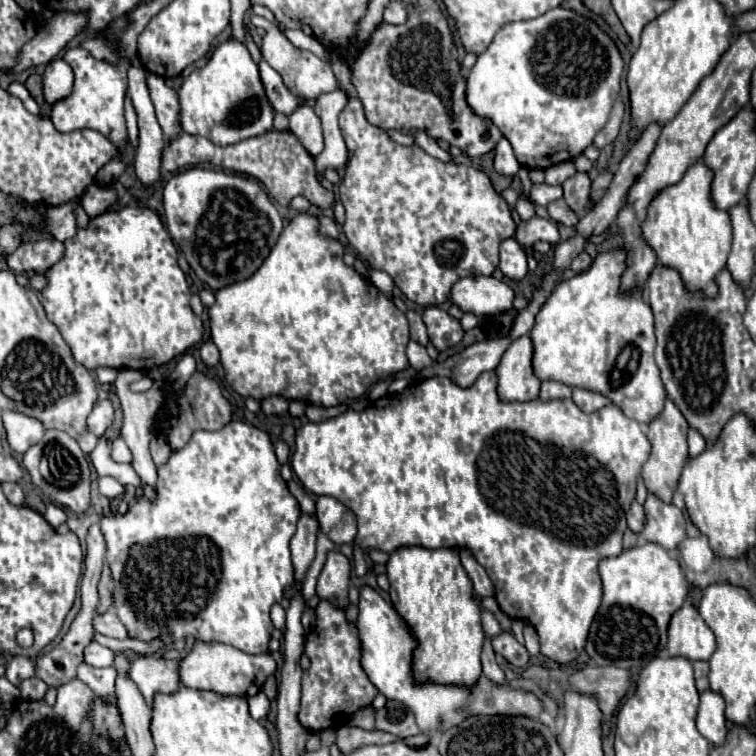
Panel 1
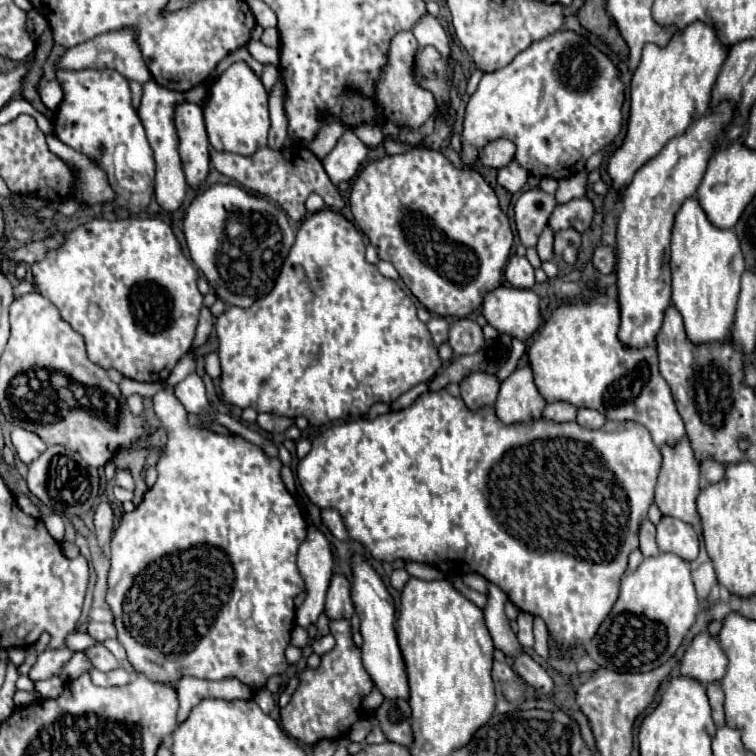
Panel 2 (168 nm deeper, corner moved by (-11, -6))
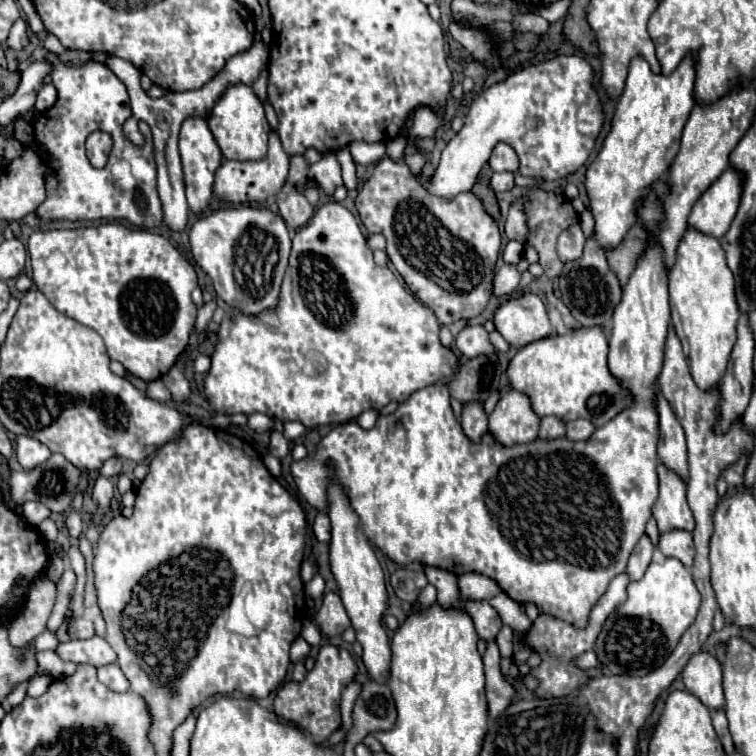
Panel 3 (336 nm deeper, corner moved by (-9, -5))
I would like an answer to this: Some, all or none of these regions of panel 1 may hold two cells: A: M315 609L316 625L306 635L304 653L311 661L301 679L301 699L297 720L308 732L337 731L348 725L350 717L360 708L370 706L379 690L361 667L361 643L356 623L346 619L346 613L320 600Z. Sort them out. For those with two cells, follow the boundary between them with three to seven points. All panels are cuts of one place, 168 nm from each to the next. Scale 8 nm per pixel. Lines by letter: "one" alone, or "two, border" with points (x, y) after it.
A: one

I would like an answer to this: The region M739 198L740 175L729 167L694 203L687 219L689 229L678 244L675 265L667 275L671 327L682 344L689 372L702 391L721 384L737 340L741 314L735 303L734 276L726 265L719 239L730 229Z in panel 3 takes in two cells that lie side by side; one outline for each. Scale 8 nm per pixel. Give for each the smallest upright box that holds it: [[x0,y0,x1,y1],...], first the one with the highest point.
[[688,167,740,240],[667,228,741,391]]

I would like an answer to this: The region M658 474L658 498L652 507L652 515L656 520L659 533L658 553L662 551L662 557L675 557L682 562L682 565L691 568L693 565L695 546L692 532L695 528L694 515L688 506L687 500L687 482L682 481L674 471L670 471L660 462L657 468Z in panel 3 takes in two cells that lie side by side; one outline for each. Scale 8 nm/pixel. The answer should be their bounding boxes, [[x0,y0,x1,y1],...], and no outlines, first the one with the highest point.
[[652,462,695,533],[657,530,695,568]]

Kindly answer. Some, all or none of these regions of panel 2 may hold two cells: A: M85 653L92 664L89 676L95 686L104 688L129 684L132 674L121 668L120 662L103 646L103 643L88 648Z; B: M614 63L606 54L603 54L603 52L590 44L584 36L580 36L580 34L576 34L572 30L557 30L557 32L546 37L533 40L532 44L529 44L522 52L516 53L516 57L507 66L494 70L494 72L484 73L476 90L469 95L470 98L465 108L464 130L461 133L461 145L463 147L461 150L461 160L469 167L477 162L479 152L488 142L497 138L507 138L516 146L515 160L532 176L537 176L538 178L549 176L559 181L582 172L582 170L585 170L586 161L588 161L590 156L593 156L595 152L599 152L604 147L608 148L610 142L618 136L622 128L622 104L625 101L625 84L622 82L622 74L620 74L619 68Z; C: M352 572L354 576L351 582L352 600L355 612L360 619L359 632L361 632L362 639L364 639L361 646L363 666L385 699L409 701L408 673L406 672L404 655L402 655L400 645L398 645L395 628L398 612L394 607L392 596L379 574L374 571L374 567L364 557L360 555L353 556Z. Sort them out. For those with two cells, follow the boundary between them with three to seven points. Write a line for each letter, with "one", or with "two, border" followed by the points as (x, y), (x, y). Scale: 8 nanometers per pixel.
A: two, border (92, 667), (102, 671), (109, 671), (120, 667)
B: one
C: one

